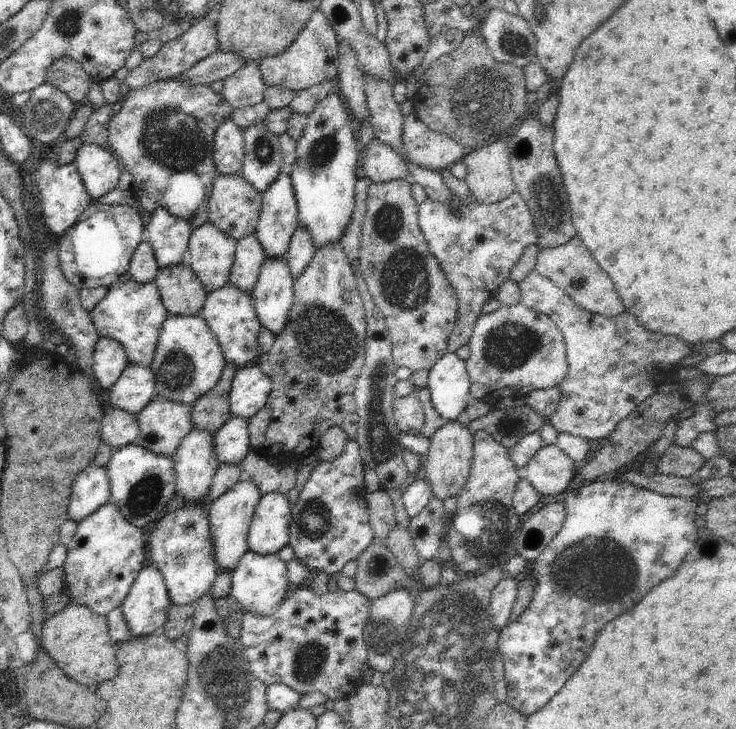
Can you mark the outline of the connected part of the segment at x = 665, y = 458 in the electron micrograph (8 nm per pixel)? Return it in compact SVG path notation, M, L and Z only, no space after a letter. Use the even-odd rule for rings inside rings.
M672 444L668 450L661 453L661 458L656 464L656 473L692 478L704 464L705 458L702 458L692 446L682 448Z

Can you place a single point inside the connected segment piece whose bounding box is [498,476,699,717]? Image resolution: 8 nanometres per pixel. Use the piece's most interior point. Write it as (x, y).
(618, 541)

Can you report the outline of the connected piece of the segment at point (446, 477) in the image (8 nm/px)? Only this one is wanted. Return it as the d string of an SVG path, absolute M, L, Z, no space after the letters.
M456 419L442 424L440 430L429 439L431 444L427 452L427 462L421 468L421 476L430 484L432 496L444 502L458 496L468 480L474 456L474 435Z

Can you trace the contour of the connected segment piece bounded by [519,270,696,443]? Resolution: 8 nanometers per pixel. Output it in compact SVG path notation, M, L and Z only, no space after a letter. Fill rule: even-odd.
M535 270L519 282L519 287L521 303L529 309L549 316L565 338L568 374L558 384L560 390L558 408L547 419L559 433L570 433L596 443L603 443L612 436L613 430L621 420L624 420L648 396L656 393L657 386L669 378L669 374L680 366L684 358L696 355L690 343L675 336L646 330L642 324L638 324L635 316L626 310L610 318L584 310L562 288L558 288L549 278Z

